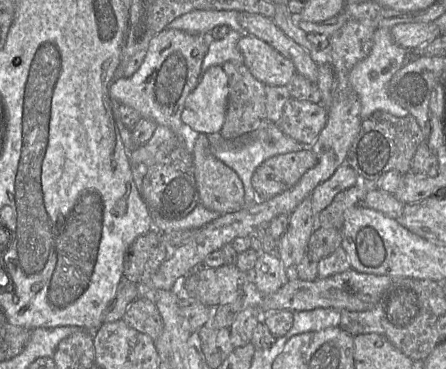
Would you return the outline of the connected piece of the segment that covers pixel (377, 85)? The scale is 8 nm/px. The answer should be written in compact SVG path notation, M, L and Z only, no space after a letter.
M378 28L375 31L370 53L353 66L348 75L350 85L360 99L361 122L378 110L388 112L396 117L409 115L405 108L389 96L388 86L393 75L411 58L411 53L396 44L391 35L391 28Z

